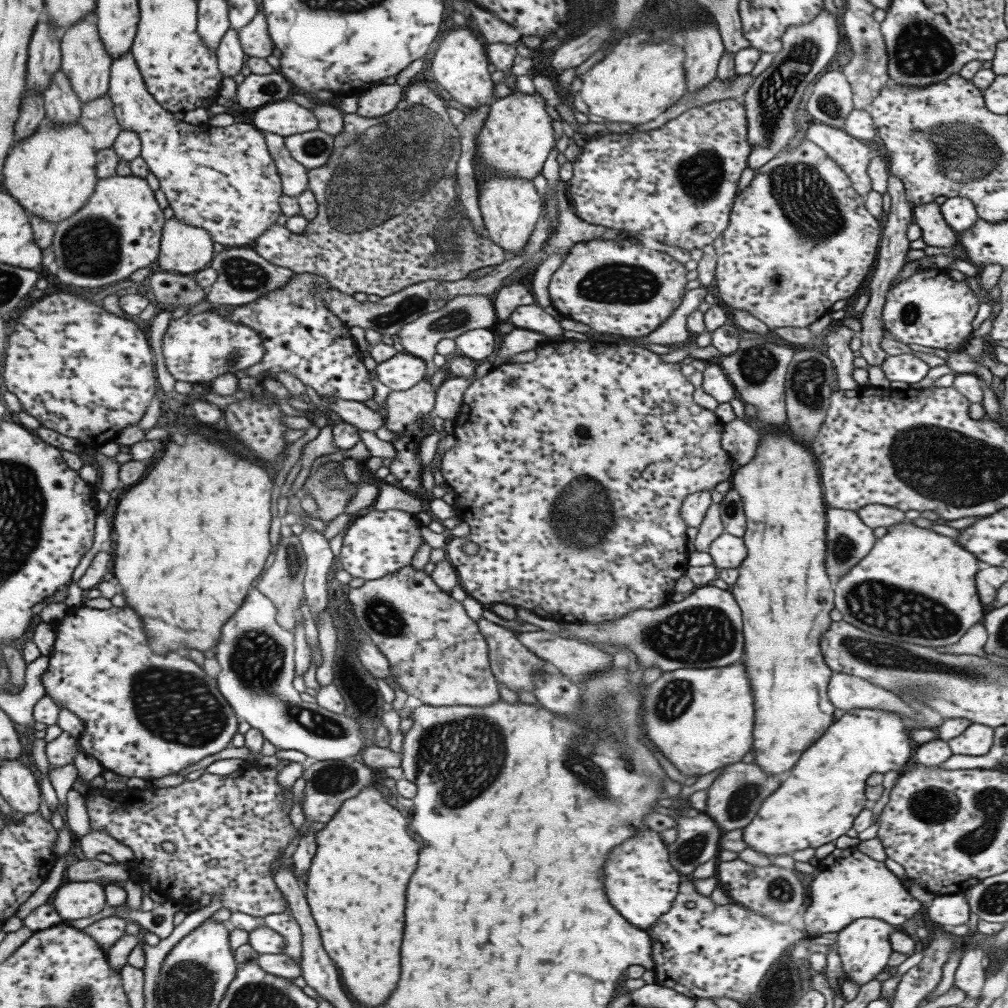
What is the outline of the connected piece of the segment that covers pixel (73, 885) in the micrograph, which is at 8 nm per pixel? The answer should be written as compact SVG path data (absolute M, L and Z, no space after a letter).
M66 882L51 897L65 920L93 916L105 908L105 887L95 882Z

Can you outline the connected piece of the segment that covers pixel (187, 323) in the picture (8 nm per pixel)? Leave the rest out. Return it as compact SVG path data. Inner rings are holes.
M203 311L193 315L186 313L168 322L161 338L161 354L166 370L175 381L193 385L211 384L215 378L229 372L240 375L243 370L259 363L264 356L264 349L259 335L248 326L233 324L213 311ZM231 355L237 355L237 358L227 370L225 363Z

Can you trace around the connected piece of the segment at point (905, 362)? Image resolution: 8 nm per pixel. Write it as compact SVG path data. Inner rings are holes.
M911 353L887 356L880 368L889 382L905 382L910 387L921 382L930 370L918 355Z

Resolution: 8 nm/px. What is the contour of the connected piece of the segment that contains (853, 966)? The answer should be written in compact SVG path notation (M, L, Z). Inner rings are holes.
M867 917L854 920L836 932L834 949L839 955L842 970L848 979L845 981L853 981L861 986L873 979L883 968L886 968L887 959L892 952L888 938L891 932L898 929L898 927L892 927L884 920Z

